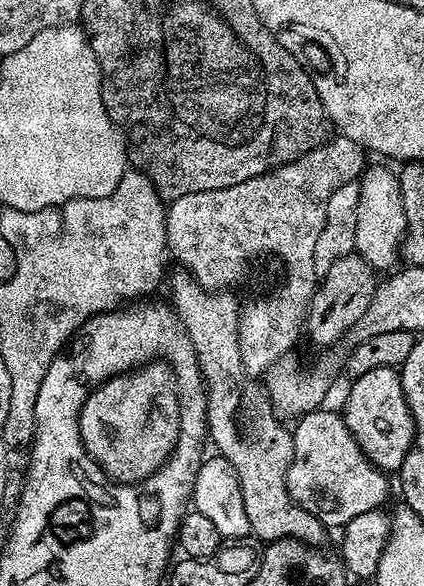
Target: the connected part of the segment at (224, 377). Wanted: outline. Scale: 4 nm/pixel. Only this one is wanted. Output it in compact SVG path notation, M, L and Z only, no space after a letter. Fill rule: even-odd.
M181 270L182 272L169 273L168 284L170 280L170 296L172 307L178 313L178 317L182 319L182 325L186 328L188 338L192 342L192 346L196 350L196 358L198 359L198 368L202 371L202 381L206 384L206 427L208 429L208 440L212 445L214 443L213 451L219 456L223 456L232 466L232 470L236 470L236 478L240 482L240 495L244 498L244 510L248 513L248 522L250 523L250 531L256 537L259 536L262 542L269 542L272 540L303 540L305 544L313 544L315 546L325 545L326 535L328 529L325 524L320 522L320 518L316 518L312 514L308 514L308 510L303 508L295 502L292 494L288 494L288 486L286 479L288 478L288 466L294 461L294 437L289 427L285 428L283 421L280 419L277 412L274 410L274 404L270 400L270 393L266 391L266 385L261 379L253 376L248 376L244 370L244 362L240 358L240 338L238 337L238 313L240 311L240 300L233 296L233 291L230 290L207 290L200 281L190 273L189 270Z

